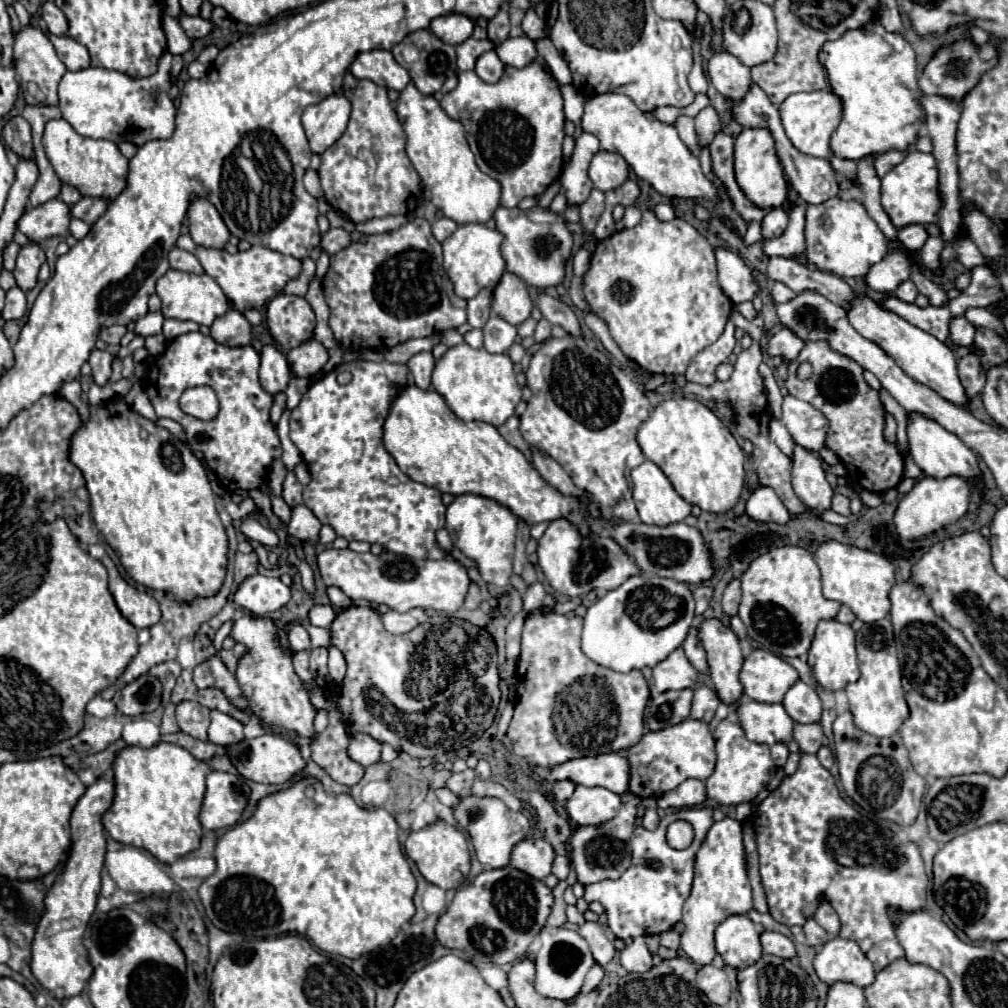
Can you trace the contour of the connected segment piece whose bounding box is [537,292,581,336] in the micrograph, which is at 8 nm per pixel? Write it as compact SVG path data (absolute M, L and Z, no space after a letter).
M541 292L539 300L537 300L537 306L539 306L543 318L547 318L551 324L559 324L571 336L579 336L581 334L581 326L579 326L579 320L577 320L575 312L567 304L563 304L561 300L551 298L549 294Z

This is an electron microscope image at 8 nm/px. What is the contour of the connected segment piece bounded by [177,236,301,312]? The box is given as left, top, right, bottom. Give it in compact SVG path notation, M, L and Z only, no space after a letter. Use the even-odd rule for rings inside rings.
M179 236L177 248L187 250L193 256L197 256L197 260L205 268L205 272L217 280L217 284L223 288L225 296L233 302L233 308L239 312L245 312L249 308L263 308L267 300L277 296L281 292L281 288L285 288L285 284L291 278L299 276L299 272L301 272L299 260L279 254L279 252L273 252L269 248L261 248L261 246L251 246L251 250L247 250L247 252L229 254L225 250L195 246L191 236Z

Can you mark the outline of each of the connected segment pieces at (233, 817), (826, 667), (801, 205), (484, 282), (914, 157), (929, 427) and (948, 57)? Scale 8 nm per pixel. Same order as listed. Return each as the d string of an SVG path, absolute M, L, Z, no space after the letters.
M211 772L207 776L207 792L199 820L205 830L219 830L237 824L247 802L249 786L243 776L227 772Z
M821 620L815 630L815 638L809 648L809 666L815 674L815 680L823 690L841 690L849 682L859 678L859 664L855 654L855 632L849 624L841 624L837 620Z
M787 182L789 186L789 194L787 194L787 216L789 216L789 224L785 228L785 232L777 238L777 240L765 240L763 242L763 250L765 254L771 252L771 256L783 256L783 258L795 258L799 264L803 266L809 266L807 262L807 256L805 256L805 236L803 236L803 230L805 230L805 210L807 210L807 202L791 188L791 184Z
M465 224L459 226L445 242L443 242L443 268L453 282L455 294L459 298L473 298L479 290L495 286L505 272L505 260L501 256L503 236L497 230L487 228L485 224Z
M911 148L901 164L897 164L887 176L881 180L881 206L889 214L895 228L903 228L909 224L931 224L937 220L937 212L941 208L939 192L937 192L937 166L933 154L923 154Z
M909 414L909 426L907 426L907 436L909 436L909 448L915 464L923 470L923 474L931 478L947 478L947 476L961 476L965 480L975 480L981 482L981 470L977 456L971 448L967 448L955 434L947 432L943 426L937 422L921 416L921 414Z
M963 40L963 42L955 42L953 46L947 46L943 50L939 50L931 62L925 66L925 72L923 76L919 78L919 90L929 96L929 94L939 94L939 96L947 96L951 100L961 100L981 78L983 72L987 72L991 66L989 62L983 62L979 58L979 52L977 48L969 42L969 40Z

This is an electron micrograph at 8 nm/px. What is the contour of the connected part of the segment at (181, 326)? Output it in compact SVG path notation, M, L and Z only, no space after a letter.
M165 320L163 324L163 336L167 340L173 340L177 338L179 334L185 334L185 332L193 332L193 330L199 330L199 326L195 322L179 322L179 320Z

